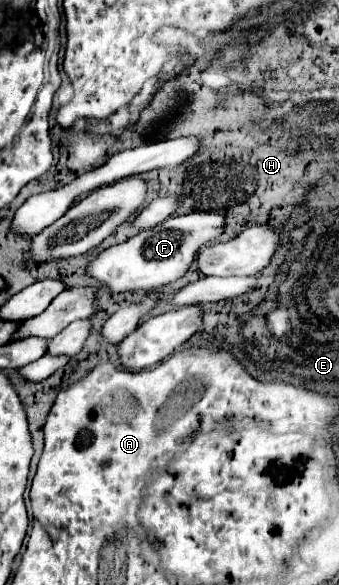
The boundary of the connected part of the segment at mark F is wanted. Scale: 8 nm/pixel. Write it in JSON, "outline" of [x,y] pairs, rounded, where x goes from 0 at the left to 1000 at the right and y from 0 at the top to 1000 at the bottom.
{"outline":[[[558,364],[534,371],[504,371],[434,395],[404,398],[398,405],[333,419],[298,429],[251,460],[251,467],[316,487],[327,501],[369,501],[369,497],[445,497],[457,491],[510,484],[528,477],[552,456],[569,450],[593,419],[640,409],[658,395],[658,368],[646,364]]]}

